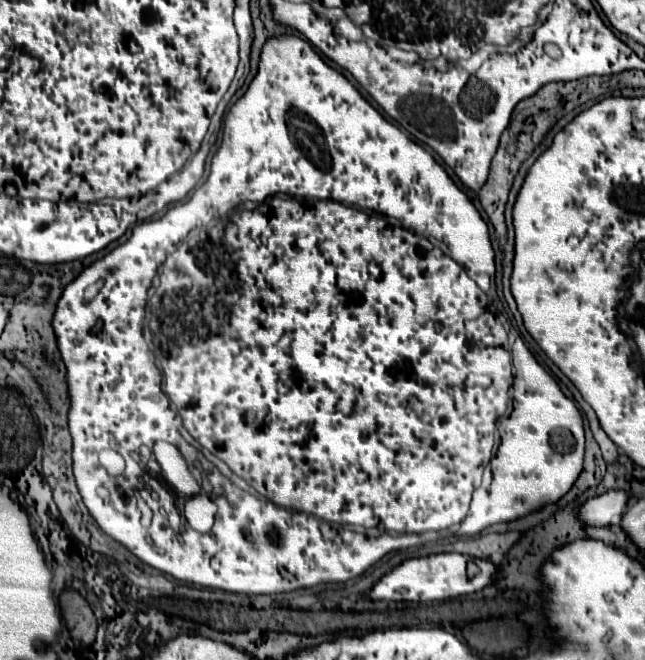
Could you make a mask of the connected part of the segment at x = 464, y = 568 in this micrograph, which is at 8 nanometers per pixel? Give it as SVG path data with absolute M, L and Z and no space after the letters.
M431 554L423 558L411 558L385 574L369 592L371 600L407 600L407 602L431 602L467 596L483 590L493 582L497 568L491 560L473 558L465 554Z

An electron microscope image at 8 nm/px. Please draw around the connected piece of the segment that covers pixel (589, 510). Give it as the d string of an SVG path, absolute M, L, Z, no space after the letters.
M613 490L607 492L603 496L591 498L585 502L585 506L581 508L581 520L587 524L617 524L621 520L621 514L625 510L627 504L627 494L621 490Z

